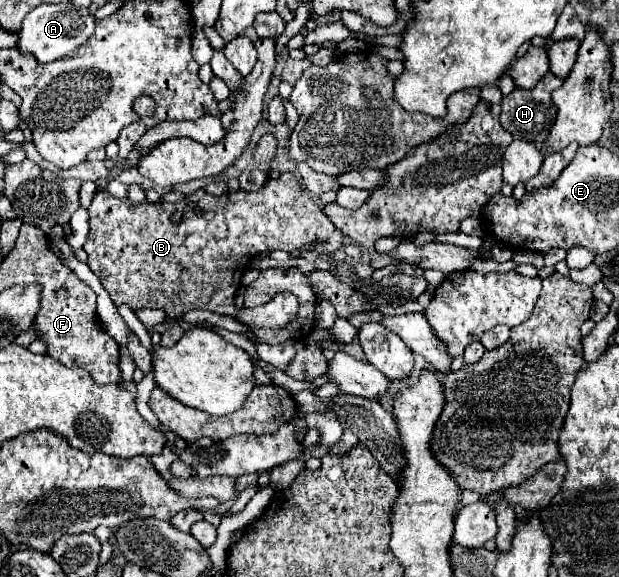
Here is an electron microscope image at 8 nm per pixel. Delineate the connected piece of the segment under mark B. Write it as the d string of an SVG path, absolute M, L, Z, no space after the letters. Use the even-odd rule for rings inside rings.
M281 173L277 179L269 179L263 189L249 193L249 191L235 191L225 193L225 205L213 205L203 215L191 211L183 201L177 203L141 203L131 205L129 199L117 199L109 191L97 191L95 199L89 207L89 237L83 249L87 251L89 269L99 277L107 293L111 295L113 303L127 305L135 309L163 309L169 319L179 319L191 309L207 309L219 315L229 315L243 325L253 328L285 327L298 311L298 300L289 292L278 293L266 304L245 309L235 307L235 291L239 289L241 273L247 267L251 257L281 249L281 251L295 251L295 249L313 249L319 255L333 255L343 245L343 233L325 217L321 207L309 197L309 193L301 187L299 179L293 173ZM181 211L185 219L179 225L173 225L169 215Z

